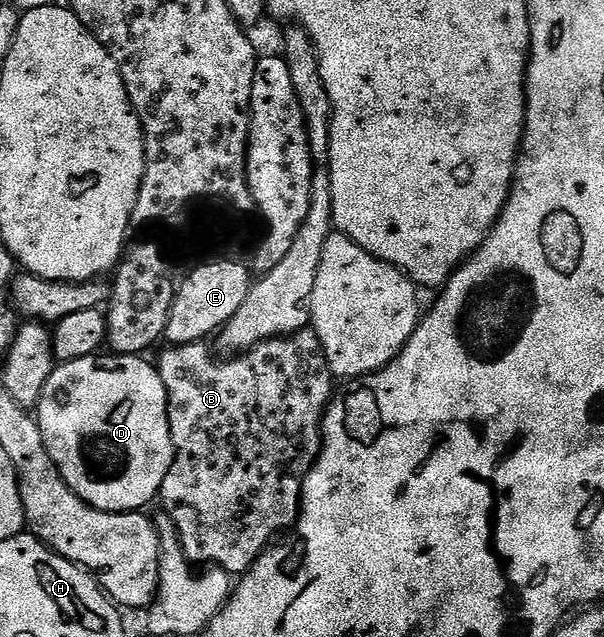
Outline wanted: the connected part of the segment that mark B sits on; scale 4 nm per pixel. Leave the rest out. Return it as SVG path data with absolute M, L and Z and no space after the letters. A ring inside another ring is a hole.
M312 327L290 333L286 337L273 337L262 341L259 345L247 349L245 353L226 359L230 361L217 361L210 354L208 346L209 344L206 343L170 345L159 355L158 361L156 360L156 368L166 392L168 423L174 444L174 462L168 475L164 475L160 502L162 501L163 507L166 508L163 509L165 516L170 518L170 522L178 530L178 540L181 541L182 550L190 562L207 561L205 563L207 566L224 569L231 575L241 575L247 573L261 553L270 548L277 538L274 537L277 533L282 533L285 529L286 532L293 530L297 522L298 511L302 507L302 485L322 453L322 420L326 409L330 406L330 398L336 392L336 378L328 367L328 359L324 355L320 335L316 335Z

